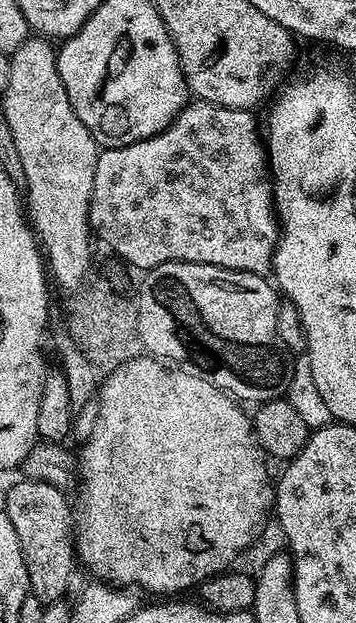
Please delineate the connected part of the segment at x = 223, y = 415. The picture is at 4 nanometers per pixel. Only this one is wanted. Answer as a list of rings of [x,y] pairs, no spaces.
[[[142,356],[133,359],[131,362],[126,362],[123,365],[117,367],[117,369],[104,381],[98,388],[97,403],[99,402],[99,415],[95,418],[95,427],[91,430],[91,435],[87,438],[87,443],[83,446],[83,451],[78,451],[77,454],[77,478],[79,490],[79,503],[76,501],[73,506],[73,541],[75,544],[75,552],[78,561],[81,563],[82,569],[86,571],[88,575],[93,576],[96,574],[98,581],[103,584],[114,584],[119,588],[131,588],[129,586],[140,586],[143,590],[148,590],[151,594],[167,594],[163,596],[179,596],[182,590],[191,590],[194,588],[202,587],[203,583],[208,578],[215,577],[216,574],[224,573],[232,565],[231,562],[239,553],[242,552],[246,546],[251,546],[255,542],[255,537],[263,530],[263,525],[267,522],[267,517],[270,519],[273,514],[273,507],[275,505],[275,487],[273,485],[273,479],[269,476],[264,476],[261,473],[261,464],[253,456],[253,448],[251,447],[251,430],[245,428],[243,423],[243,414],[238,414],[235,411],[235,406],[230,406],[227,403],[227,398],[217,396],[220,390],[215,393],[209,388],[205,388],[205,377],[202,373],[190,374],[187,370],[174,370],[176,368],[171,364],[164,364],[160,359],[154,356]]]

